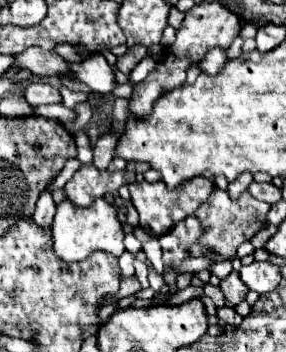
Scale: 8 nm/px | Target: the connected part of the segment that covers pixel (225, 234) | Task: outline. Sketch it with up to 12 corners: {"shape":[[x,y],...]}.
{"shape":[[214,189],[200,205],[200,245],[234,257],[266,225],[270,205]]}

